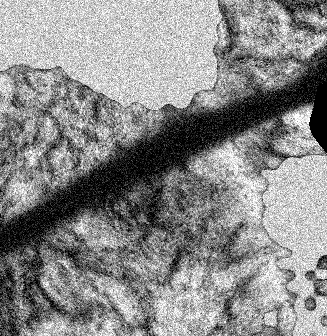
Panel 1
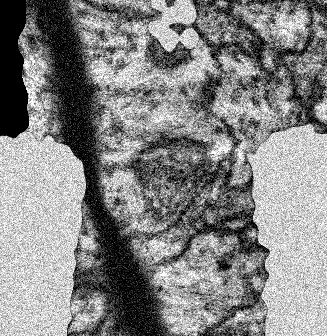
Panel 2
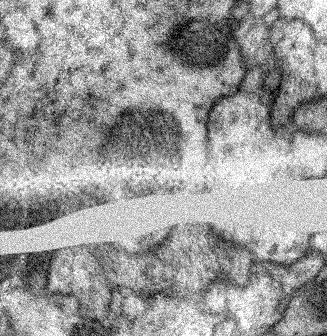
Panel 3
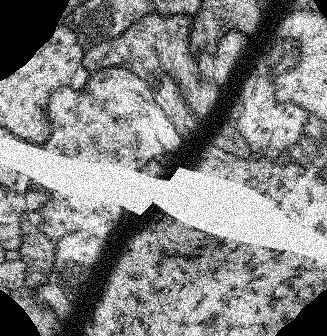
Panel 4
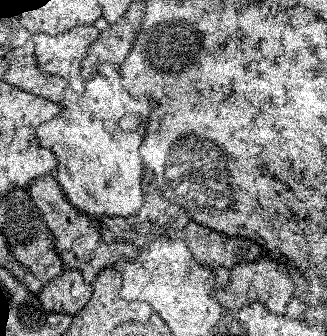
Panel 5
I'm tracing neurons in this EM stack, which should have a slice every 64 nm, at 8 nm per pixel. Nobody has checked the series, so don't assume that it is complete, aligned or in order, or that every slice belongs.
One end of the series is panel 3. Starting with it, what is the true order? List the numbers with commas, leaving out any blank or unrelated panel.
3, 4, 5, 1, 2

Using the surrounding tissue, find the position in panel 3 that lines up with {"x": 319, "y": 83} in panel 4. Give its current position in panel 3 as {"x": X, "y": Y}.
{"x": 49, "y": 318}

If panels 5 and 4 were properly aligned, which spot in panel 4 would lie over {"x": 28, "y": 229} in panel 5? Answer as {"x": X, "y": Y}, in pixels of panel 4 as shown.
{"x": 101, "y": 21}

